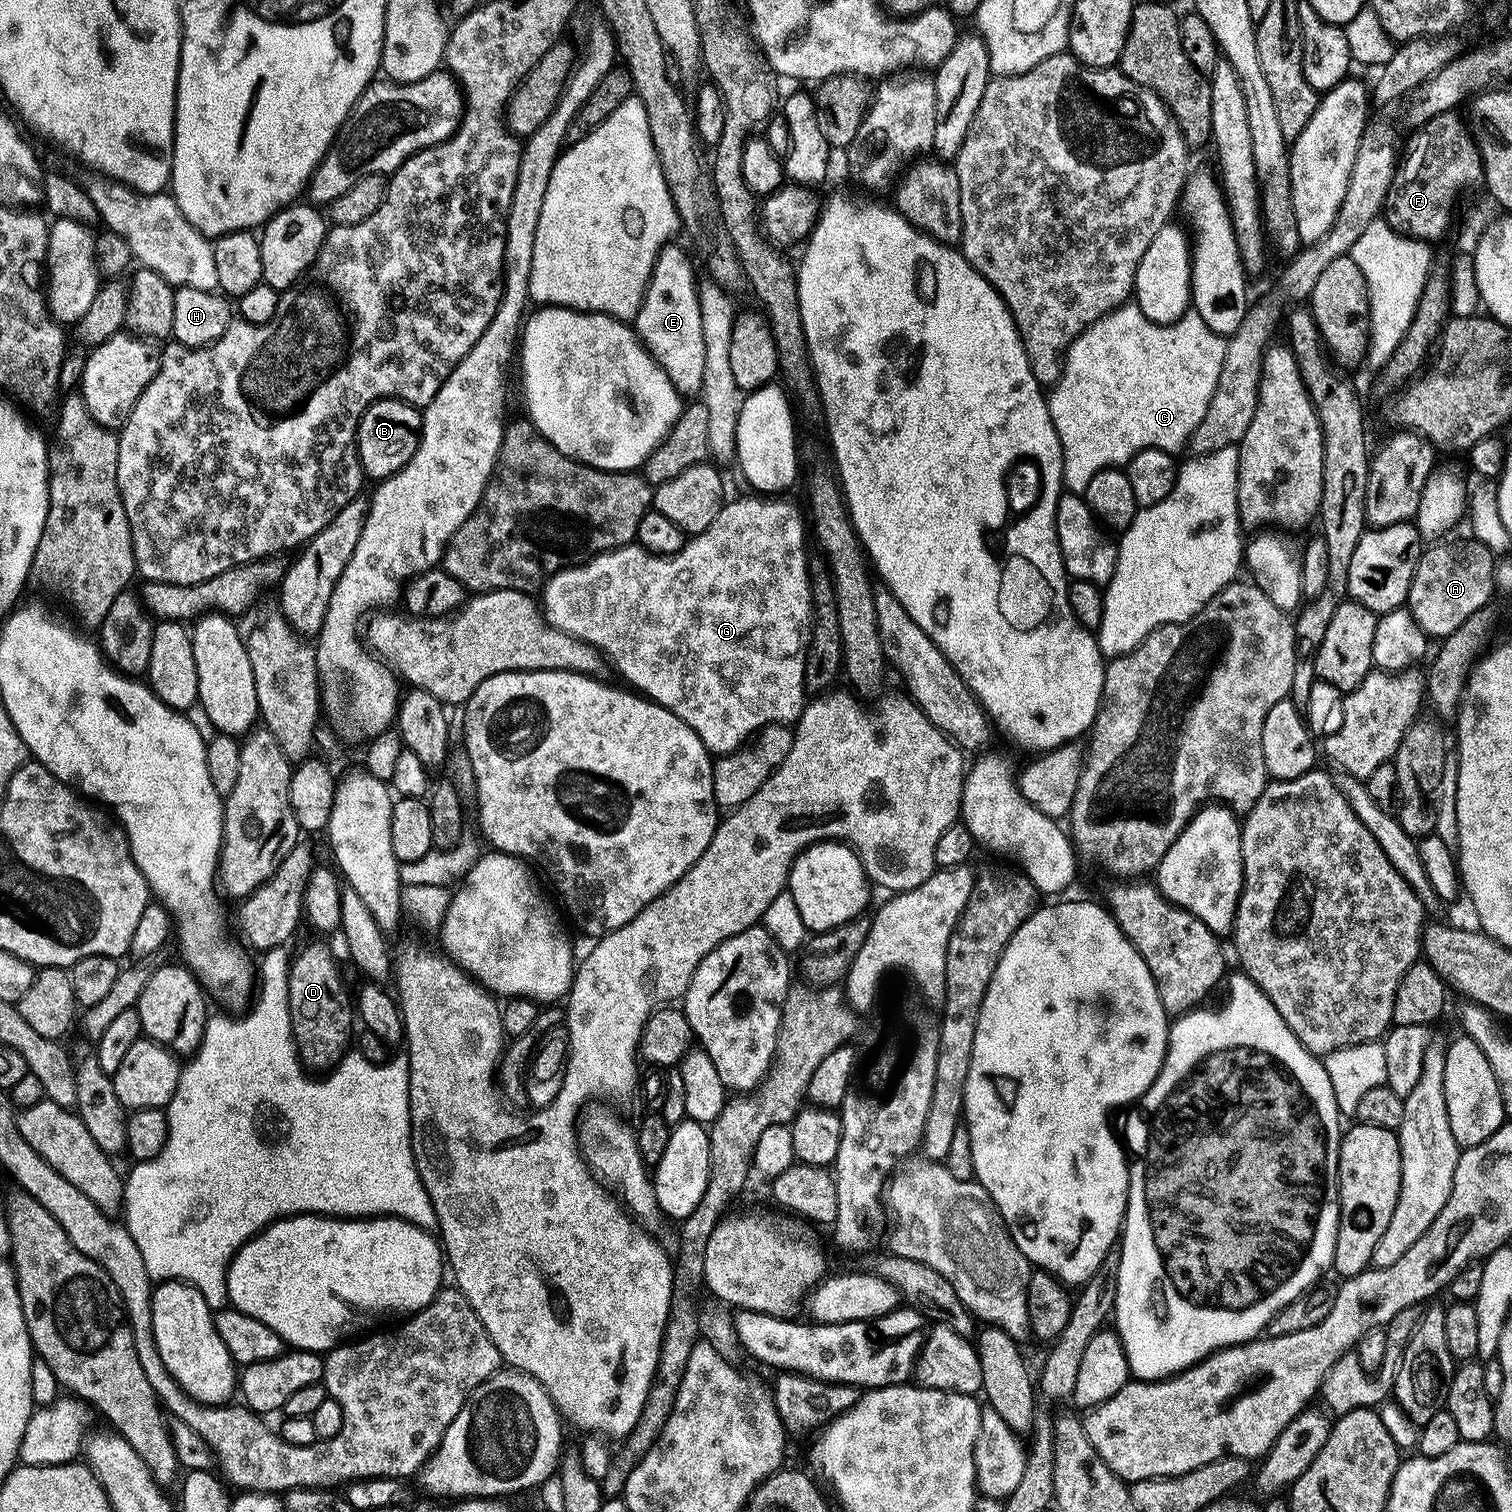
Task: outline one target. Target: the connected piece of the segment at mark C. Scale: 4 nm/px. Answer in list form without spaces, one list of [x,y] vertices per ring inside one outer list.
[[[1125,302],[1113,312],[1106,313],[1100,320],[1085,330],[1082,334],[1078,334],[1068,345],[1067,352],[1062,357],[1062,367],[1060,376],[1056,379],[1055,384],[1051,385],[1050,391],[1047,393],[1048,417],[1052,419],[1053,426],[1056,427],[1056,436],[1060,439],[1060,455],[1062,457],[1062,484],[1069,493],[1076,494],[1081,490],[1087,489],[1090,478],[1094,478],[1096,472],[1100,472],[1103,468],[1115,465],[1116,461],[1116,412],[1140,412],[1140,448],[1161,448],[1163,452],[1175,453],[1176,448],[1180,448],[1189,441],[1189,436],[1195,430],[1200,422],[1202,422],[1203,411],[1210,406],[1210,400],[1215,392],[1218,384],[1218,376],[1221,373],[1223,358],[1226,353],[1225,337],[1210,330],[1202,322],[1202,318],[1198,314],[1189,310],[1180,317],[1179,320],[1173,321],[1172,324],[1155,324],[1145,318],[1140,313],[1140,308],[1134,302]]]

